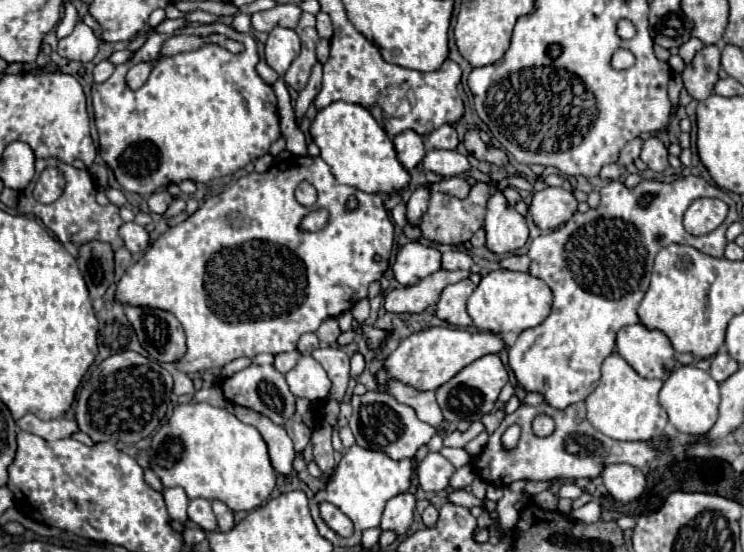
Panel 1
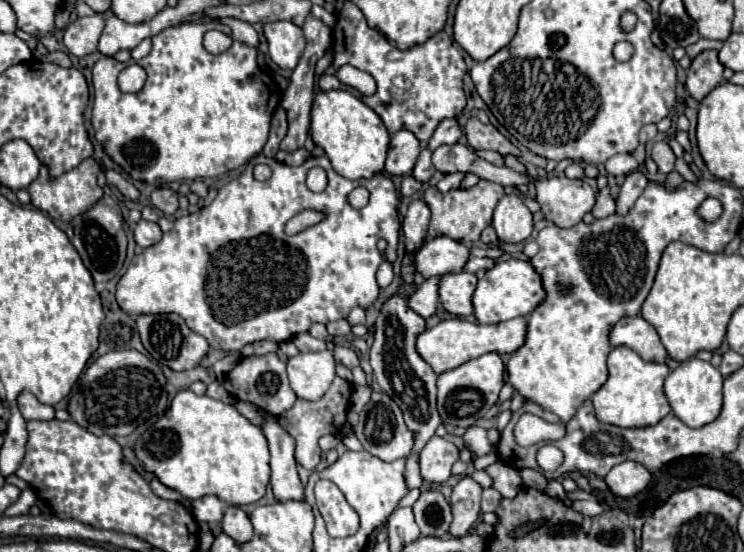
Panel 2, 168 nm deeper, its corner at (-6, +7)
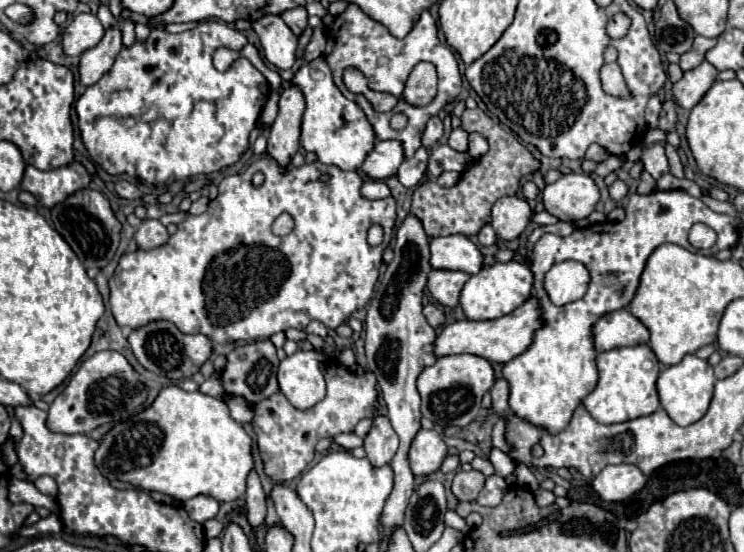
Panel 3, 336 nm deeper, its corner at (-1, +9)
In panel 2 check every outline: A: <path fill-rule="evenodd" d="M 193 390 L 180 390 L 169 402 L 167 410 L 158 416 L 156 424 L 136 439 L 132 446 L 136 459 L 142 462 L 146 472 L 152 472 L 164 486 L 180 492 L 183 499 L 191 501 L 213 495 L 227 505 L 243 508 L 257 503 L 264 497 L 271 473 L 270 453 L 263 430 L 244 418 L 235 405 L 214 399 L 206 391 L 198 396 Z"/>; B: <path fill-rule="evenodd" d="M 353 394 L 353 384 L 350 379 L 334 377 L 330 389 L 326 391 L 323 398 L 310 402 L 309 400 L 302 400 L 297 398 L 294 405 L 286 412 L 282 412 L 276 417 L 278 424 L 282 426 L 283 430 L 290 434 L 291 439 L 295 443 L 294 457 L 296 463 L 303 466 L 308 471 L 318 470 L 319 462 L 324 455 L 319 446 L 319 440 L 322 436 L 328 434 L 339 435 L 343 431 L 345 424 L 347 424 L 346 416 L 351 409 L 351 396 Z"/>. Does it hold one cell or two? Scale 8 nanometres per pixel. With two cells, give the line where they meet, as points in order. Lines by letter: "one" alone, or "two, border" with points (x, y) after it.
A: one
B: one

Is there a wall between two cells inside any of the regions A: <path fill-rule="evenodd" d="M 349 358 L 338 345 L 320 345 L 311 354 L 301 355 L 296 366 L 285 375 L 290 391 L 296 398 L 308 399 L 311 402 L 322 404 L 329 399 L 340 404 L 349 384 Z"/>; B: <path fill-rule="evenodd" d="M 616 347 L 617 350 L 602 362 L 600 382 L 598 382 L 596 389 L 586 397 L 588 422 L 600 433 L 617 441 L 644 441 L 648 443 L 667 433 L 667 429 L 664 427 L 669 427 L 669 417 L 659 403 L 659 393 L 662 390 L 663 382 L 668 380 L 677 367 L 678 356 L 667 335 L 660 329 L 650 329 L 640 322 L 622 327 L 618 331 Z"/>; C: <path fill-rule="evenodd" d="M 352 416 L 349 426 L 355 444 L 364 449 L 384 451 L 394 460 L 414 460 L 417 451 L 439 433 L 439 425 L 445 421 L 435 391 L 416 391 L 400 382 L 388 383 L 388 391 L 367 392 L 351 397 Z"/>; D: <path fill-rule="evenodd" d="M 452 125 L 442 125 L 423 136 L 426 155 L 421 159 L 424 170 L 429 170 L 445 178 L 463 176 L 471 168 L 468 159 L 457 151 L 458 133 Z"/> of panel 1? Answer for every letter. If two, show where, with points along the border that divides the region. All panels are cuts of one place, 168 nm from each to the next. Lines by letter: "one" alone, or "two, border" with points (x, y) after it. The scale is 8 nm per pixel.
A: two, border (311, 353), (311, 356), (323, 368), (331, 382), (328, 398)
B: two, border (616, 350), (641, 376), (658, 378), (662, 382)
C: two, border (386, 392), (389, 392), (401, 402), (407, 403), (421, 420), (431, 423), (437, 428)
D: two, border (455, 150), (433, 149), (427, 152)

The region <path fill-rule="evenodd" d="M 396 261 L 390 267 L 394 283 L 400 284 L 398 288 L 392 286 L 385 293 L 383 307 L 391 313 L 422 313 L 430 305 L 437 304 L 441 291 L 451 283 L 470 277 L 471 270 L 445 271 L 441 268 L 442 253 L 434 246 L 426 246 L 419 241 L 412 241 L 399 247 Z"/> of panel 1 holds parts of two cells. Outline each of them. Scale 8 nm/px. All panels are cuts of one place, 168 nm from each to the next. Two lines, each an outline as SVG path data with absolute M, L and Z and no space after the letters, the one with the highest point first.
M412 241L399 247L396 261L390 267L394 283L403 287L416 285L426 276L441 269L442 253L434 246Z
M440 269L412 286L392 286L385 293L383 307L391 313L422 313L430 305L437 304L441 291L451 283L470 277L471 270L445 271Z

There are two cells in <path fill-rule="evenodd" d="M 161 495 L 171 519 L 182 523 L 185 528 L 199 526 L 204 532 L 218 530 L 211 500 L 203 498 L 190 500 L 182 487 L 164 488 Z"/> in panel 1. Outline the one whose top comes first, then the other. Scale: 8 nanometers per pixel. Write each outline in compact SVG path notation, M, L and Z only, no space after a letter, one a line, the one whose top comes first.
M182 487L164 488L161 495L171 519L182 523L185 528L195 526L195 523L187 515L188 504L191 500Z
M197 498L189 501L187 515L195 523L195 526L201 527L204 532L218 530L217 519L212 512L209 499Z

